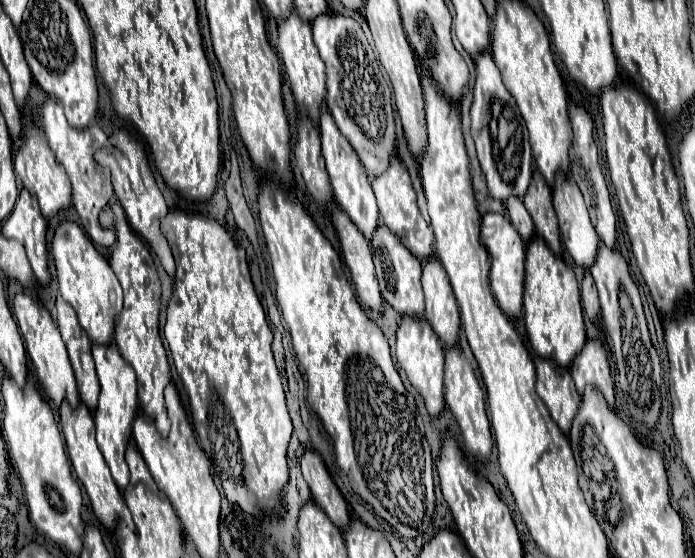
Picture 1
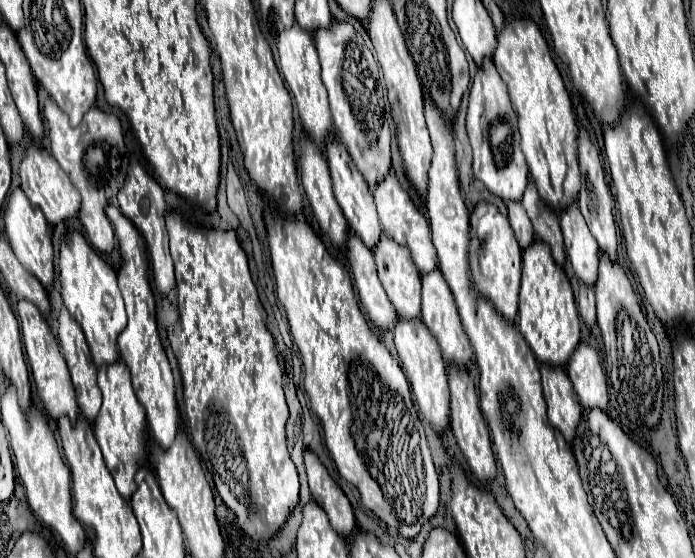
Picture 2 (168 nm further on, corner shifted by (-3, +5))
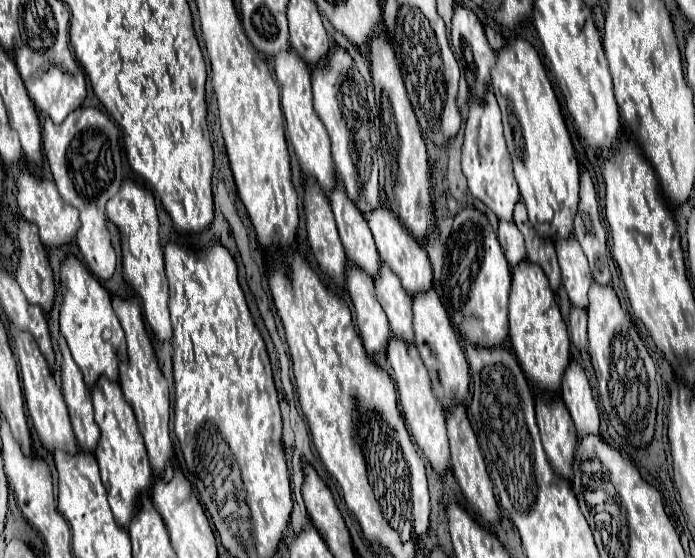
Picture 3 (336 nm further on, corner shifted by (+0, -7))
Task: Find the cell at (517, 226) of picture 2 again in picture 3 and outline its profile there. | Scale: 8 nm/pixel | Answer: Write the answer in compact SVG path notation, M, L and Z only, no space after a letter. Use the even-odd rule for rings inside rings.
M499 221L497 237L499 237L501 249L503 249L503 253L505 253L505 257L507 257L507 261L509 261L511 267L515 267L517 263L521 263L525 259L523 235L515 227L515 223L511 223L511 221Z

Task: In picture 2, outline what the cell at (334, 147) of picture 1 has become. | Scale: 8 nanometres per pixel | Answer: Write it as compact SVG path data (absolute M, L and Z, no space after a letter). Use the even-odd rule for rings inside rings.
M334 135L330 137L330 143L326 143L326 159L328 159L332 181L334 181L334 195L338 199L338 205L344 211L344 217L348 219L350 229L354 229L356 235L372 249L378 243L382 229L380 229L380 219L378 219L376 207L374 207L374 197L368 189L366 179L362 179L362 175L358 175L358 169L354 167L354 163L350 163L350 155L346 155L346 147L342 147L342 143L338 143L338 137L334 137Z

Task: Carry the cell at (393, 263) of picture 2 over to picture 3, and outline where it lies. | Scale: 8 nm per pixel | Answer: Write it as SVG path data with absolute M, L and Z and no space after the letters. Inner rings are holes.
M381 265L381 273L375 279L375 291L377 299L389 319L391 331L397 339L403 339L405 343L413 343L413 331L411 331L411 295L407 295L401 287L399 277L387 267Z

